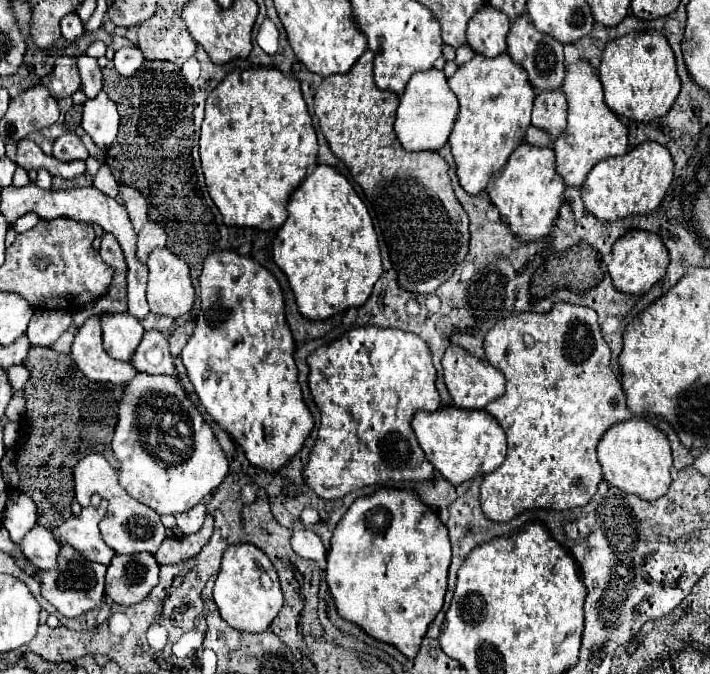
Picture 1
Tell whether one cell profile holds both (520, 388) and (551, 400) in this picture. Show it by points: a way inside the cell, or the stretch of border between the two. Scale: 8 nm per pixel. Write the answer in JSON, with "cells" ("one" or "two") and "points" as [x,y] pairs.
{"cells":"one","points":[[549,397]]}

